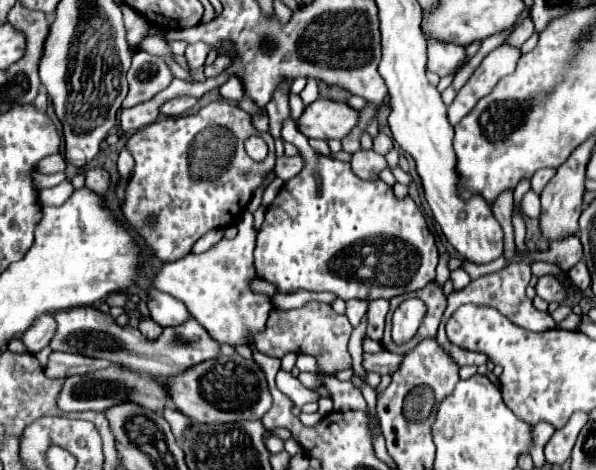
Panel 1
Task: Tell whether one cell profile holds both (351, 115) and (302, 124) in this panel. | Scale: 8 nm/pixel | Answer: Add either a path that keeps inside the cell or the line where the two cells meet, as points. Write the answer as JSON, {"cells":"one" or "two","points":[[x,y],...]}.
{"cells":"one","points":[[336,119]]}

